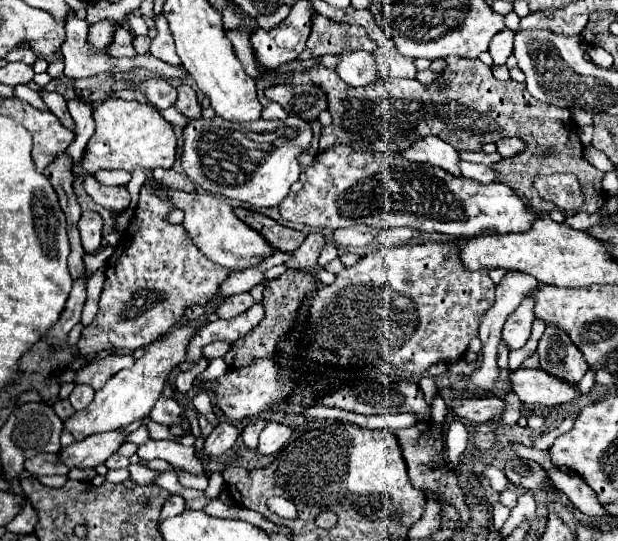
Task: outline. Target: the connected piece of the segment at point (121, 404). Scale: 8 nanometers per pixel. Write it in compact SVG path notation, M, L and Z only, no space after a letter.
M188 323L188 325L182 325L182 327L174 327L164 339L152 343L146 347L146 355L140 357L134 367L130 369L122 369L118 371L118 375L114 375L100 391L96 391L94 395L94 401L82 409L82 411L76 411L70 419L64 421L64 429L76 439L76 441L82 441L84 437L88 435L94 435L94 433L102 433L102 431L112 431L112 429L122 429L126 425L130 425L132 421L138 421L138 419L144 419L154 403L158 401L158 397L162 395L162 389L164 389L164 383L170 375L170 371L180 363L184 361L186 357L186 347L192 339L192 335L196 333L200 323Z

